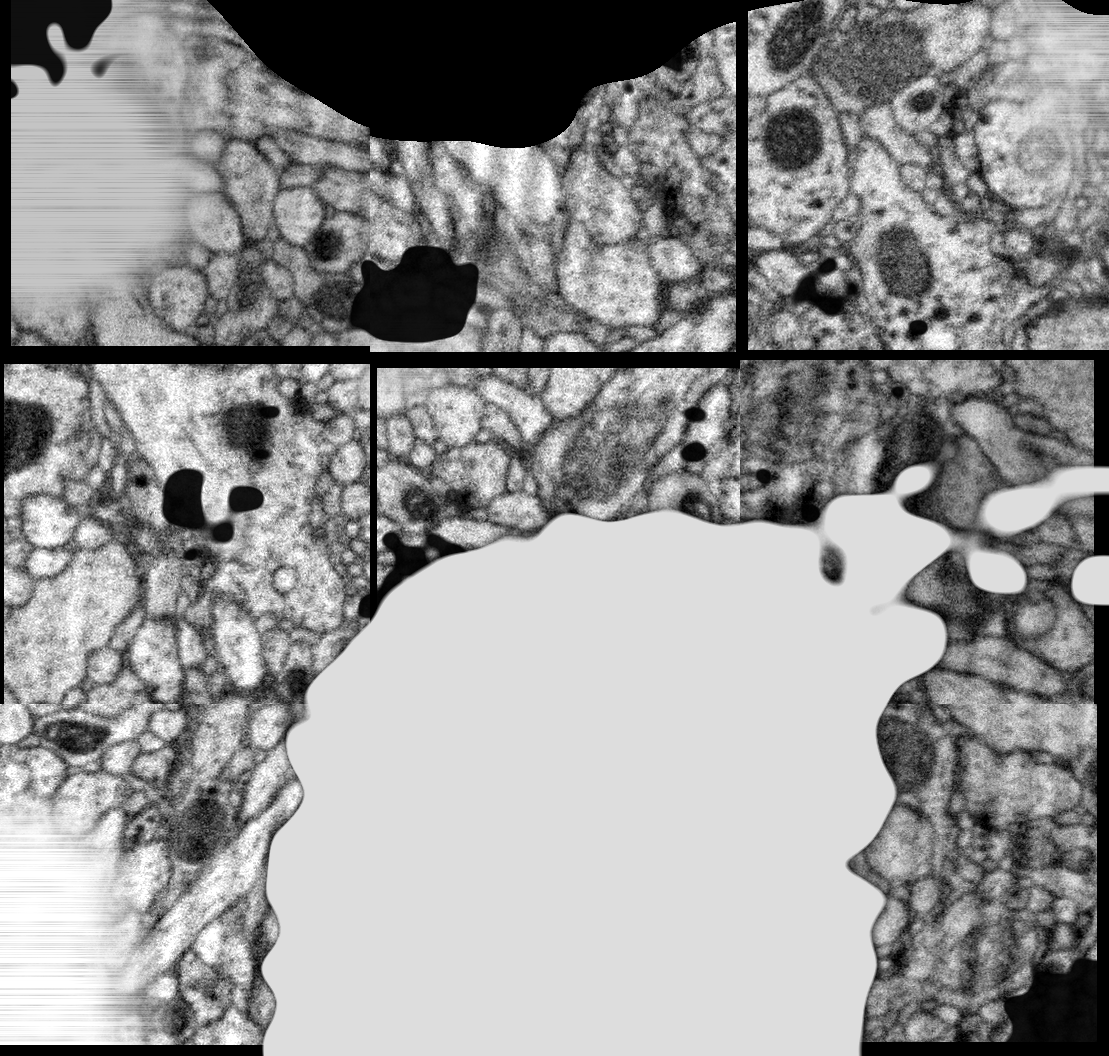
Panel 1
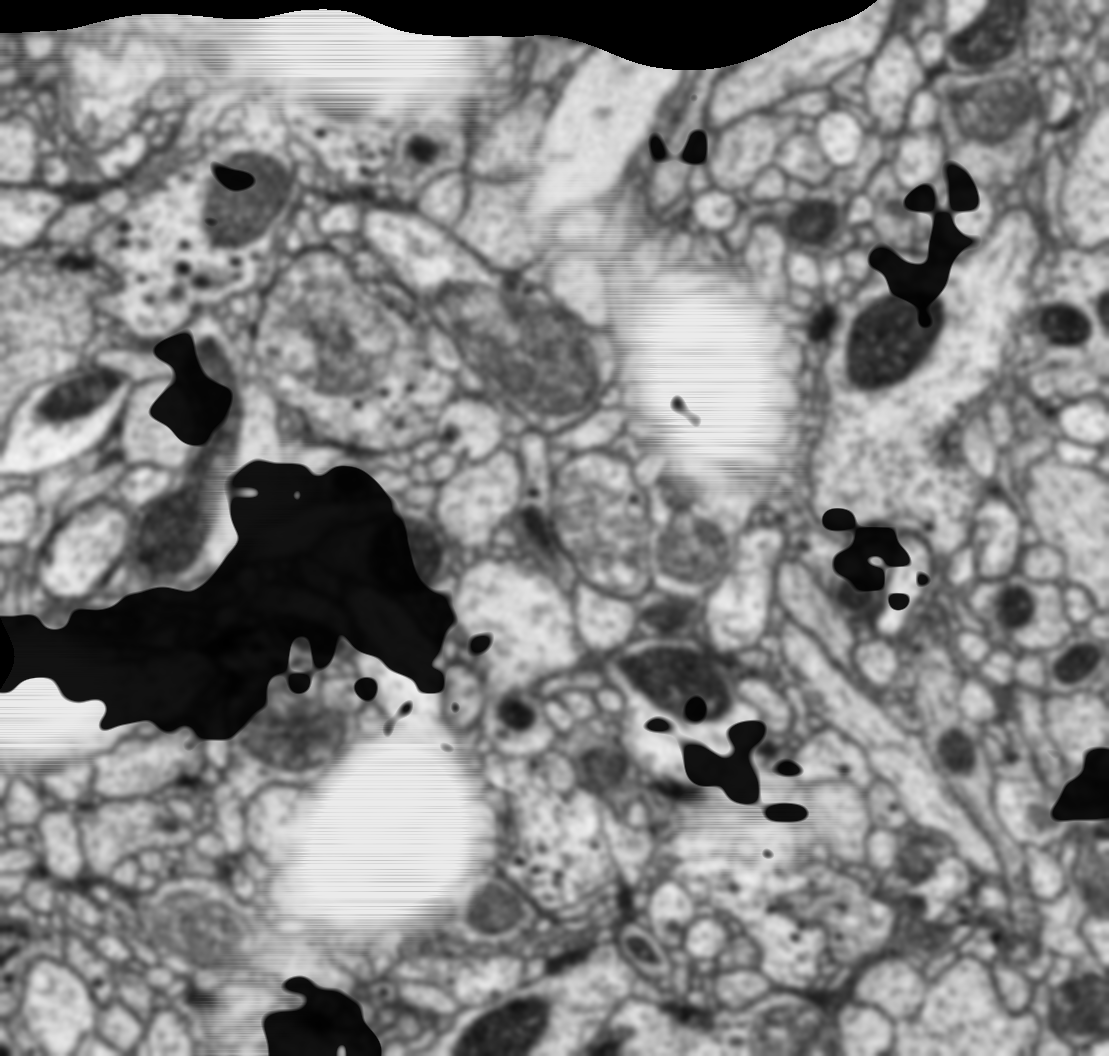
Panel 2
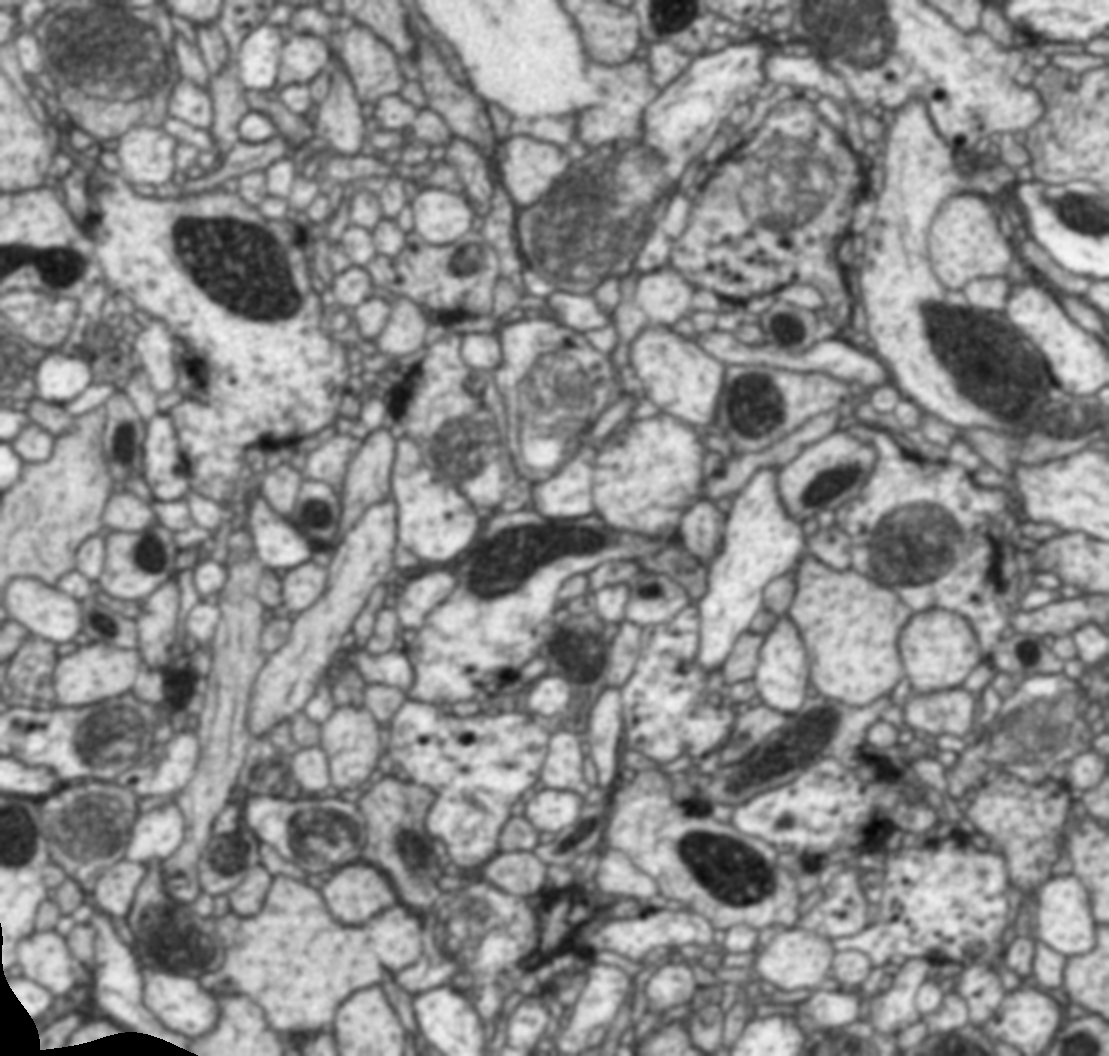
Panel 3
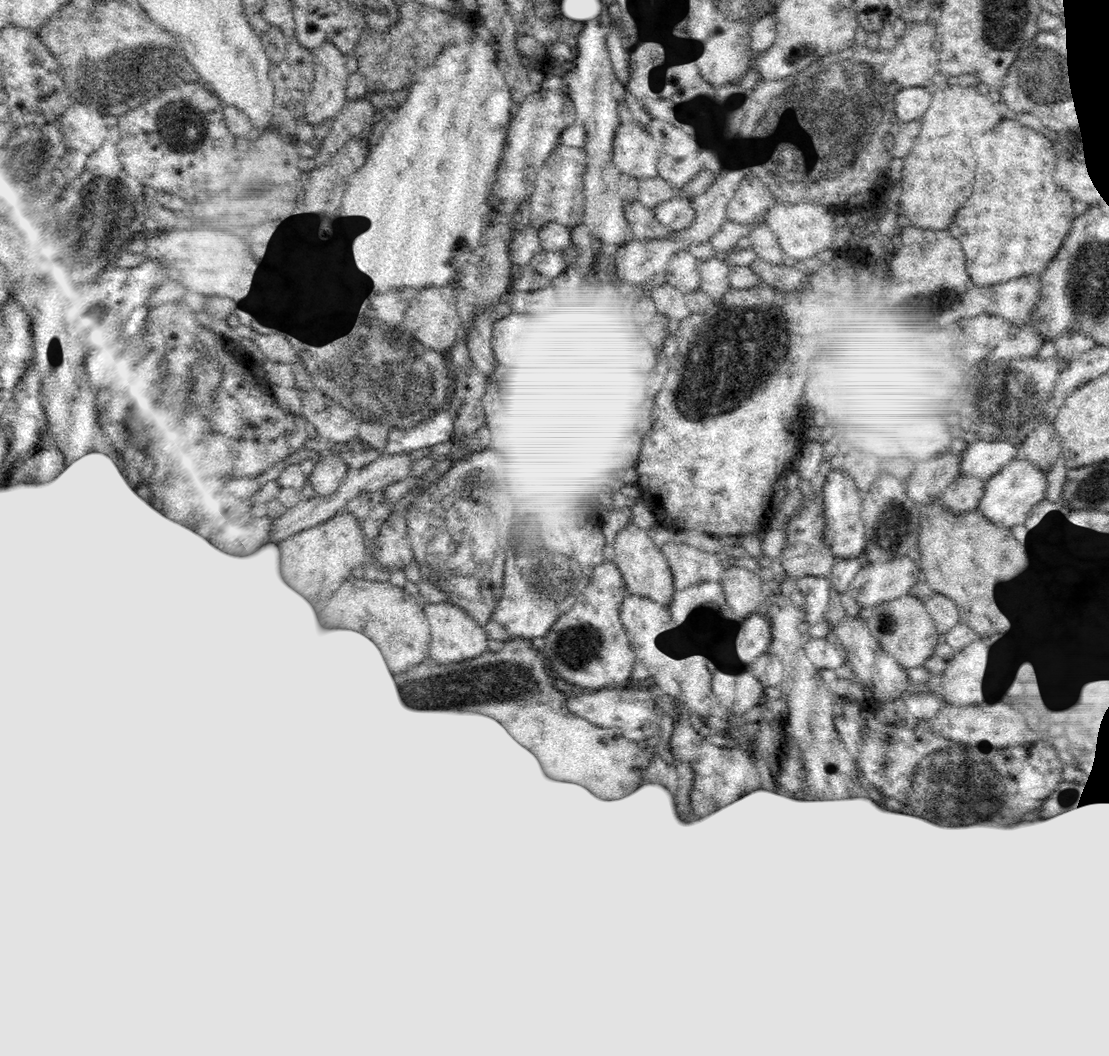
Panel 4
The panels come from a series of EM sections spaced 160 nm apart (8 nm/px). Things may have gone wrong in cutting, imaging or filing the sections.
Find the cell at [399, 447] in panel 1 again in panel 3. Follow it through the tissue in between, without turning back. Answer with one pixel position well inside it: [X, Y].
[365, 210]

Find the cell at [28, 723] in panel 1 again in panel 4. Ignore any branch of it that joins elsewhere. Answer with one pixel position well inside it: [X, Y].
[974, 675]

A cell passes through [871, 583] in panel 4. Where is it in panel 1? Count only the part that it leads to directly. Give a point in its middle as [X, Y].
[103, 664]

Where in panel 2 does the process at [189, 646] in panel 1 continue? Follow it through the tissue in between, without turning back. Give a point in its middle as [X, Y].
[962, 570]

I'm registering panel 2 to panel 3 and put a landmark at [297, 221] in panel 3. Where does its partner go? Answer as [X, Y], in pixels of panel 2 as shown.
[823, 311]

